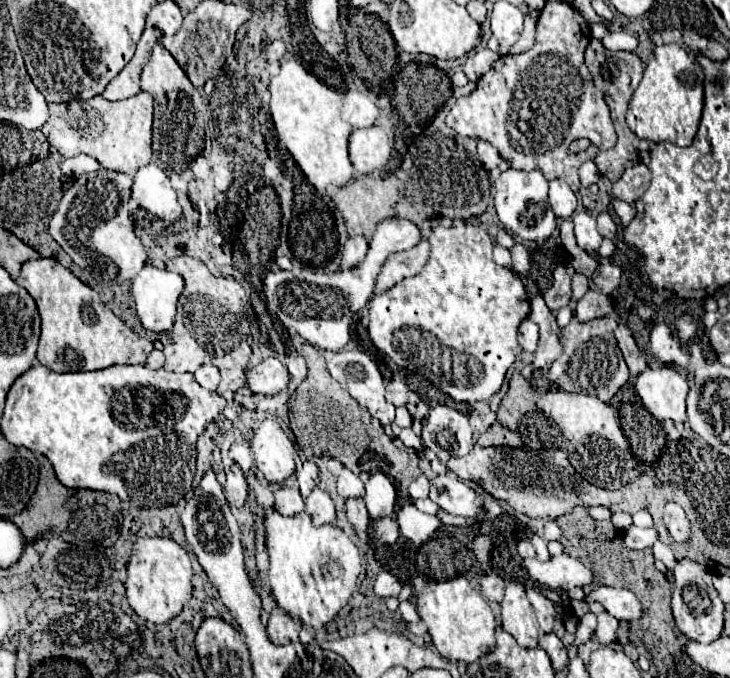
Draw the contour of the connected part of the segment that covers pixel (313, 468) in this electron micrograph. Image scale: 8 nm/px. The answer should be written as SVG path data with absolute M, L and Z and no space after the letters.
M305 461L302 469L296 473L296 479L300 481L298 484L300 493L304 500L319 483L319 474L319 468L312 461Z

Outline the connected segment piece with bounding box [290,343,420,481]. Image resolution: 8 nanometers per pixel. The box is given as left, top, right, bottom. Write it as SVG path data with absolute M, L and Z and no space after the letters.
M304 343L302 357L308 363L308 377L298 385L294 399L290 399L290 429L306 457L334 457L348 469L358 471L356 465L360 457L370 449L386 459L388 475L394 481L402 481L402 477L416 479L420 475L416 451L396 447L396 441L388 439L382 425L370 417L368 409L358 405L358 401L354 401L354 397L350 397L350 393L346 393L346 389L342 389L338 381L330 377L320 349Z

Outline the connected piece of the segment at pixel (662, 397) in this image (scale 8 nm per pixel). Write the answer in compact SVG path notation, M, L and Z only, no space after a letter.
M672 367L646 369L638 375L636 393L640 395L644 407L652 413L654 419L664 421L686 421L686 395L688 381Z

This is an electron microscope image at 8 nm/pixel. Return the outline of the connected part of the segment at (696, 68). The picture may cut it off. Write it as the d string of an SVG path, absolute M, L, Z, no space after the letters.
M676 43L660 45L654 49L652 59L644 69L644 77L628 105L628 127L646 141L670 141L686 147L692 143L704 105L704 73L702 67Z

